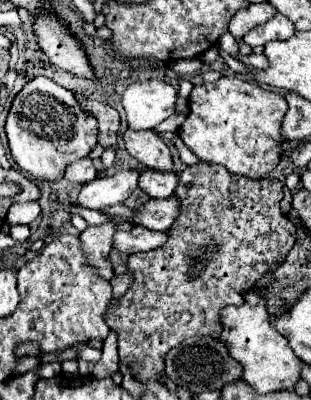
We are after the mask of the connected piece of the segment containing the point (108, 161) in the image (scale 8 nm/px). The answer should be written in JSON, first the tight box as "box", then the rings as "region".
{"box":[98,148,116,177],"region":[[[110,148],[104,150],[104,152],[101,155],[101,159],[103,161],[104,168],[102,170],[98,171],[99,177],[107,176],[108,171],[110,171],[113,168],[115,156],[116,156],[116,151],[114,151]]]}

